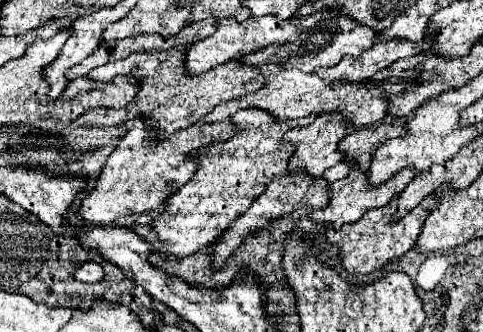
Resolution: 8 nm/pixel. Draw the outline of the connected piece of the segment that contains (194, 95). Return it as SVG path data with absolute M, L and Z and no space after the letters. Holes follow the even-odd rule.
M181 45L171 47L167 51L133 51L125 59L95 67L89 73L93 81L109 81L119 73L125 73L125 75L131 73L141 77L141 93L137 93L135 99L125 109L99 107L79 117L77 123L79 125L117 125L127 121L127 111L129 111L131 117L135 117L137 113L151 117L151 127L157 129L159 137L165 137L181 127L189 127L197 123L201 117L211 113L219 103L243 97L245 83L249 83L249 79L257 79L257 65L243 65L241 57L221 63L203 75L189 75L189 71L185 71L185 61L187 61L183 57L185 51L187 47L181 47ZM175 51L179 51L179 57L175 57Z

